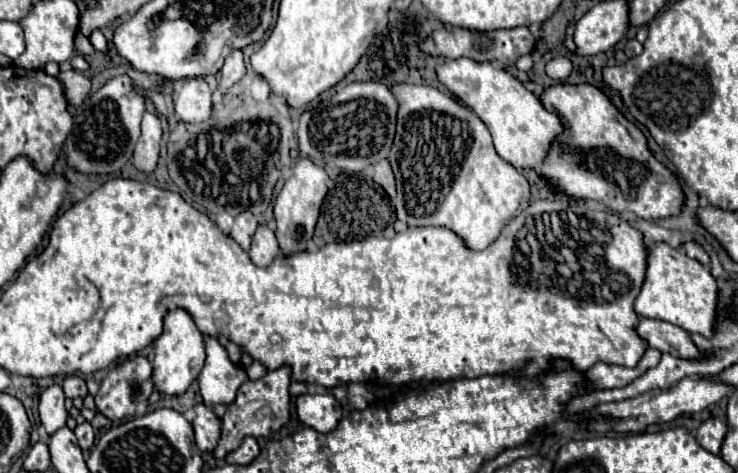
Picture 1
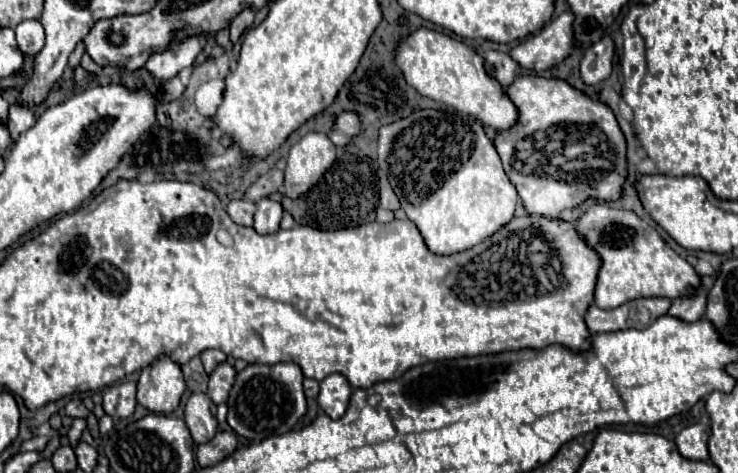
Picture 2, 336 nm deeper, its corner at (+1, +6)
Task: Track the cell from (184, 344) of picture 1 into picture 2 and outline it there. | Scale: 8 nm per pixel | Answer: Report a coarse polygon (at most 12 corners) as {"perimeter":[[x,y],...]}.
{"perimeter":[[167,355],[141,371],[137,403],[171,413],[185,393],[181,367]]}

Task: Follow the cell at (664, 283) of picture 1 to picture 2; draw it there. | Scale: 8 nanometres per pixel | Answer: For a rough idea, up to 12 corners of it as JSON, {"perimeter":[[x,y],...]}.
{"perimeter":[[591,205],[577,233],[601,257],[593,303],[701,283],[633,211]]}

